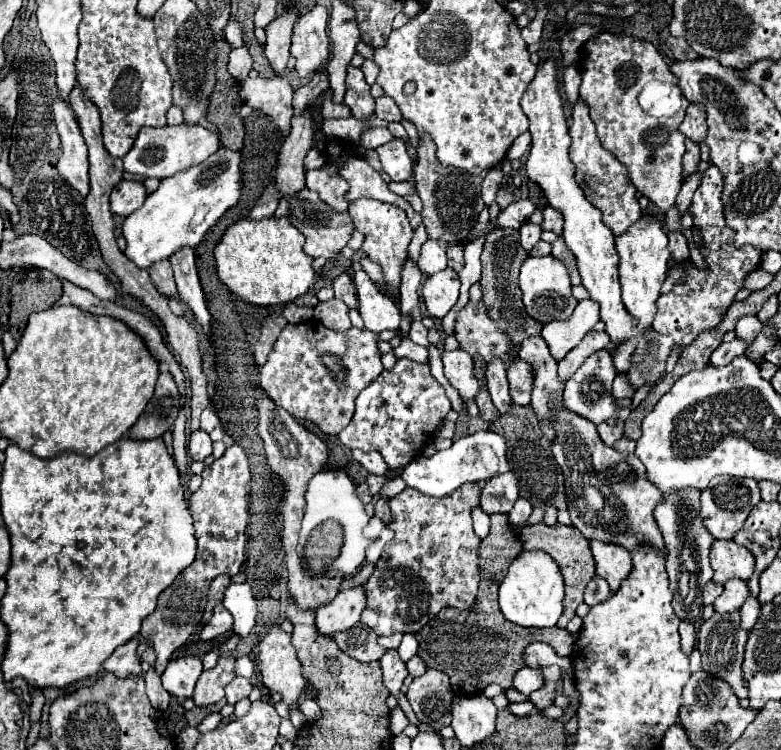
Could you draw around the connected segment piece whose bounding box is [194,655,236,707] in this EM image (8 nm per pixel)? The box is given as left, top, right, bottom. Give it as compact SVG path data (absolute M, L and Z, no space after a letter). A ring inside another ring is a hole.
M224 655L218 659L218 665L210 671L204 671L196 683L194 701L198 707L218 703L224 697L224 687L236 677L234 675L234 657Z

